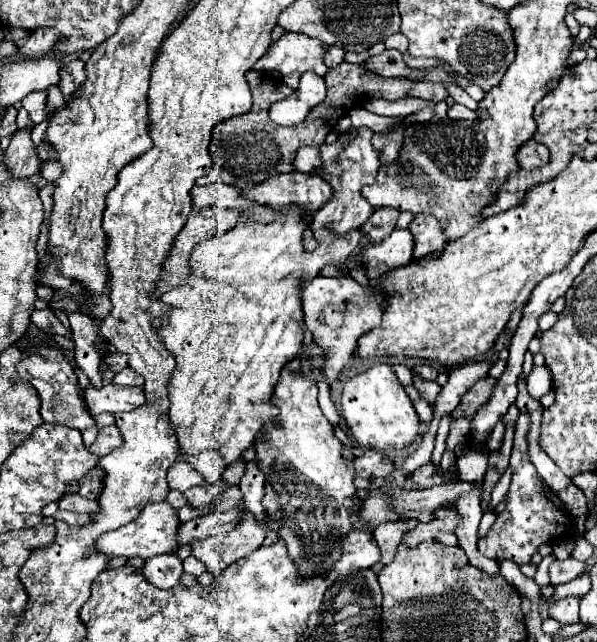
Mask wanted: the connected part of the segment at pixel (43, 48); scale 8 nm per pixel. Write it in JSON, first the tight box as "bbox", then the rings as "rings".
{"bbox":[20,28,60,58],"rings":[[[38,28],[36,32],[32,32],[28,36],[28,42],[20,48],[20,54],[26,58],[42,58],[48,52],[52,52],[54,44],[58,42],[60,34],[56,30],[48,30],[48,28]]]}

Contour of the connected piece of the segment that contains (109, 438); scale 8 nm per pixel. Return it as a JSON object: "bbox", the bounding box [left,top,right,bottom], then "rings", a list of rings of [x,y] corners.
{"bbox":[90,426,122,456],"rings":[[[106,426],[100,430],[98,438],[94,440],[94,444],[90,446],[90,452],[96,454],[96,456],[106,456],[110,454],[112,450],[120,448],[122,446],[122,434],[118,430],[118,426]]]}

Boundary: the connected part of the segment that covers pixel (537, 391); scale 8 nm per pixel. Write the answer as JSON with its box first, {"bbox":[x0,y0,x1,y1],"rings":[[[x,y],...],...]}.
{"bbox":[528,366,552,400],"rings":[[[534,366],[528,376],[528,392],[534,400],[540,400],[546,392],[552,390],[552,374],[546,366]]]}

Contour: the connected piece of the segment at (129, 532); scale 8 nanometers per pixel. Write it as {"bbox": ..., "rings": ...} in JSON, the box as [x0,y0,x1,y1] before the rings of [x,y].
{"bbox":[96,502,180,560],"rings":[[[156,502],[156,504],[148,504],[142,508],[140,516],[126,526],[120,526],[112,532],[108,532],[106,536],[102,536],[96,542],[96,548],[100,548],[104,554],[108,556],[140,556],[144,560],[158,556],[158,554],[166,554],[166,552],[174,552],[178,546],[178,528],[180,528],[180,520],[176,510],[168,504],[168,502]]]}

